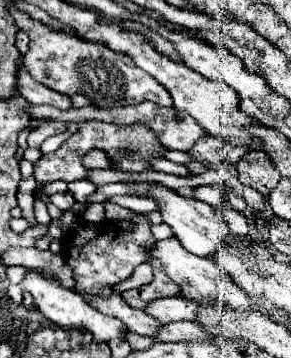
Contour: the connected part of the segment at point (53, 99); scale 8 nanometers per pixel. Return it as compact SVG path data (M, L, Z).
M19 65L19 71L17 71L17 93L27 103L33 103L33 105L53 105L57 109L71 109L69 97L65 97L65 95L37 83L29 75L29 71L25 71L23 65Z

